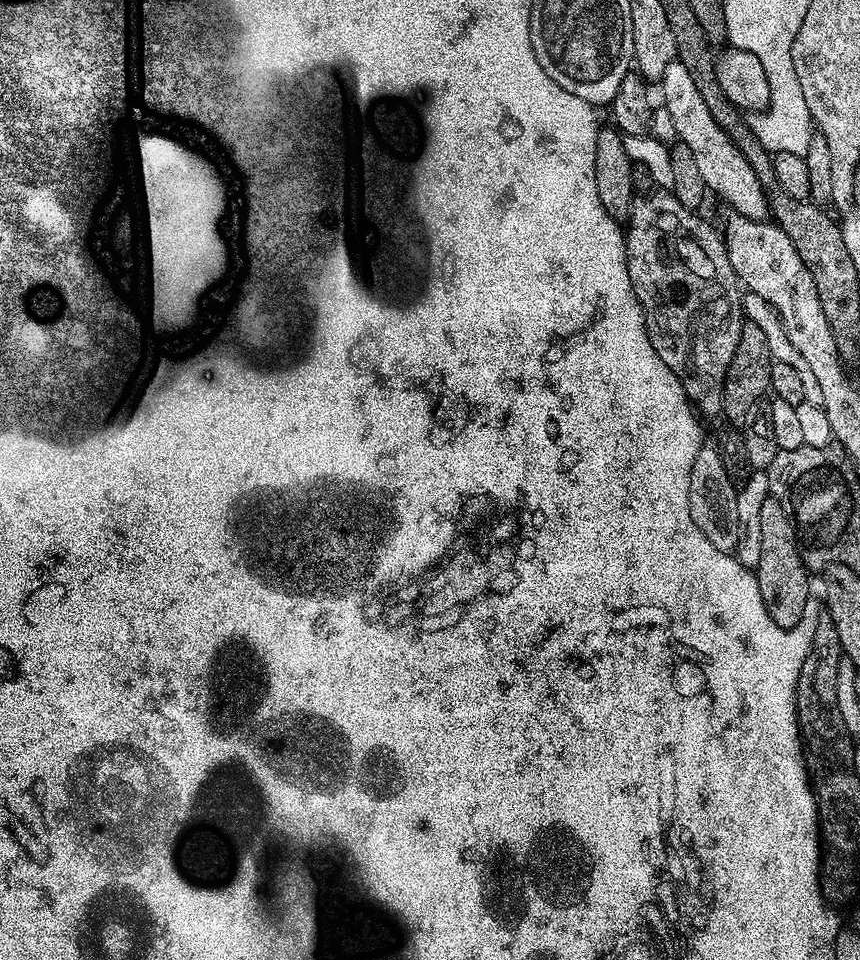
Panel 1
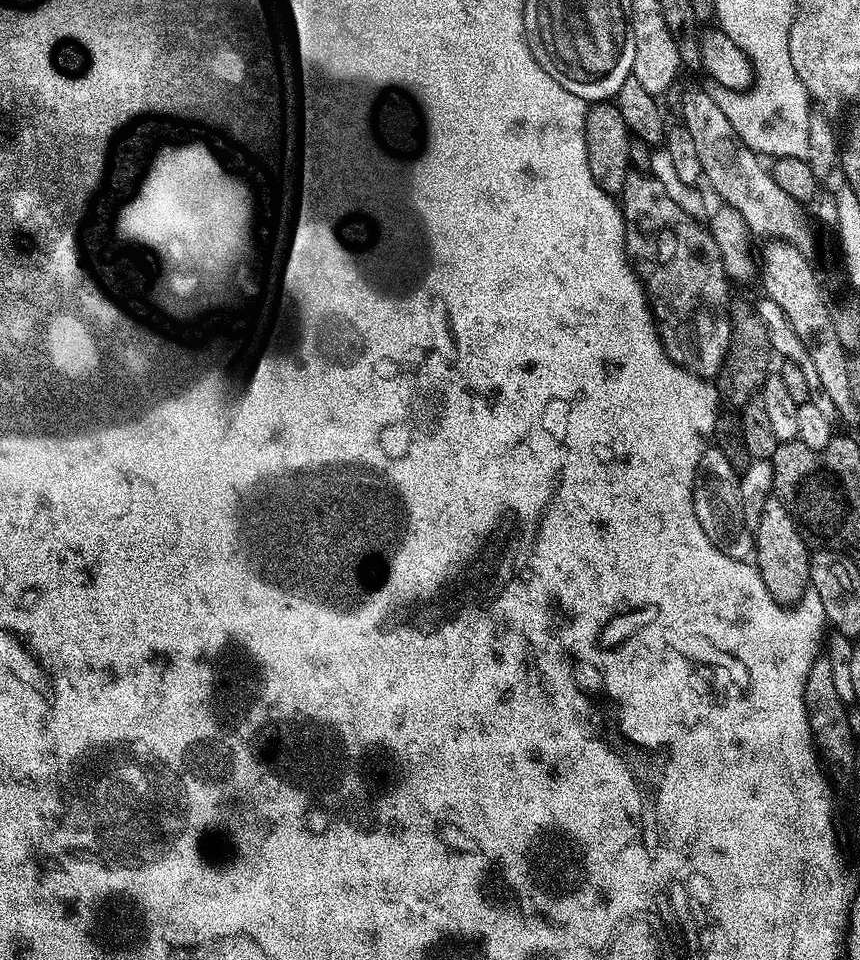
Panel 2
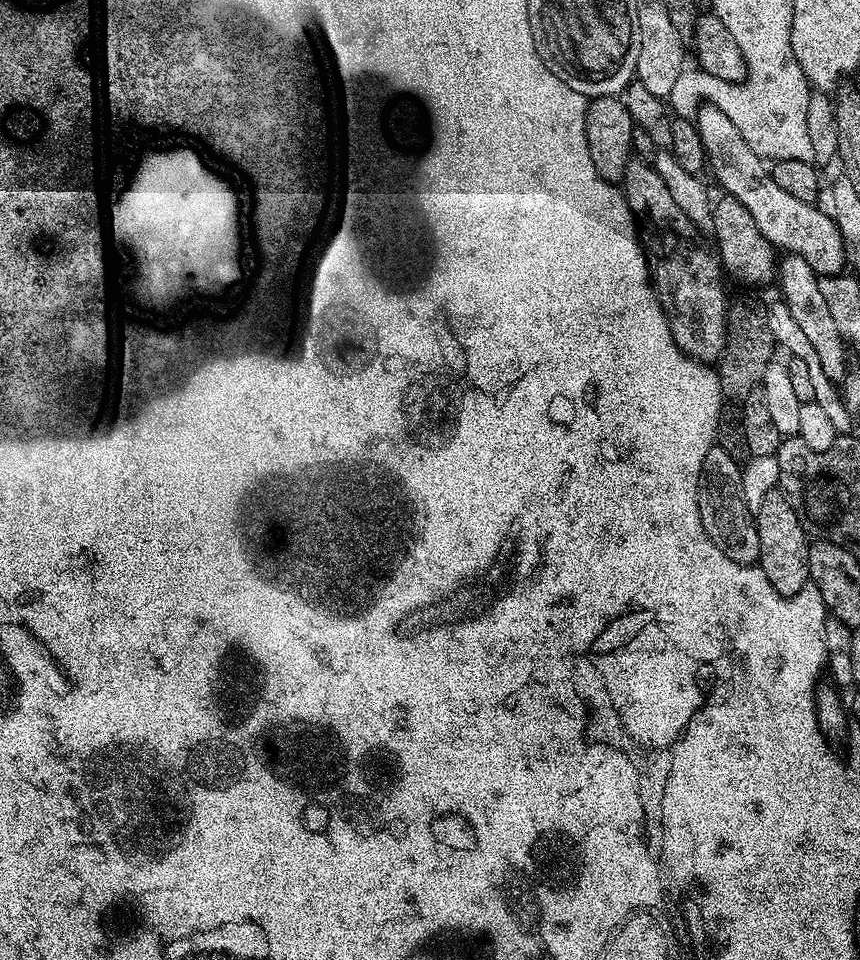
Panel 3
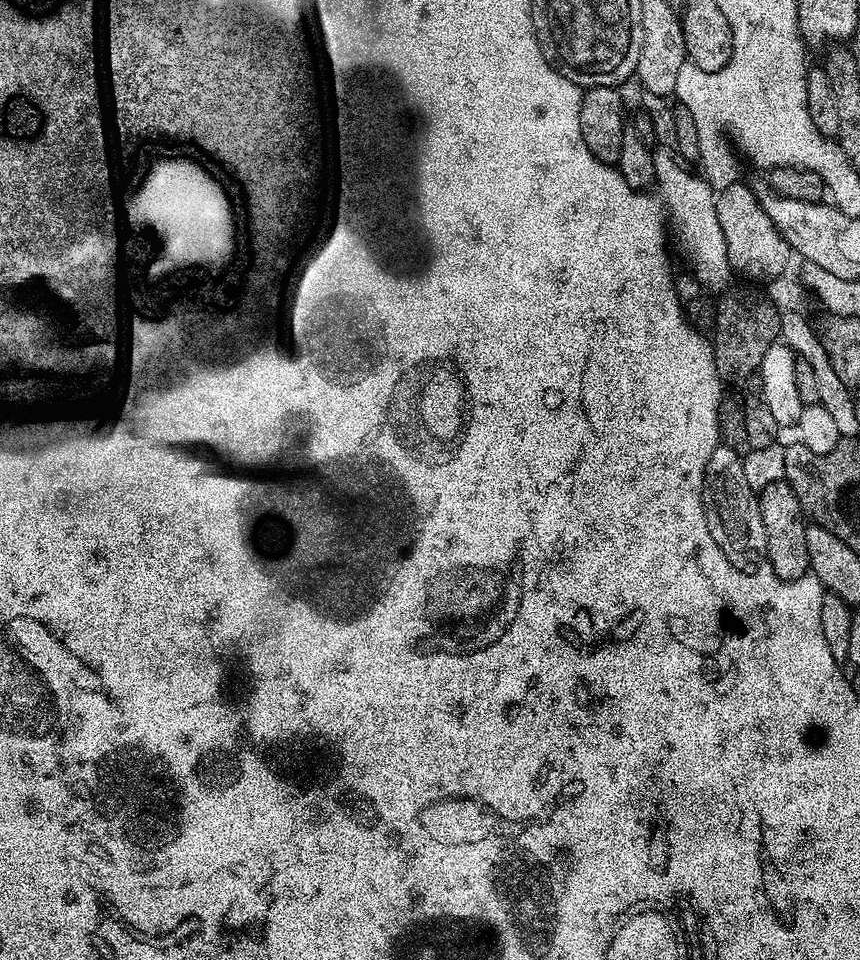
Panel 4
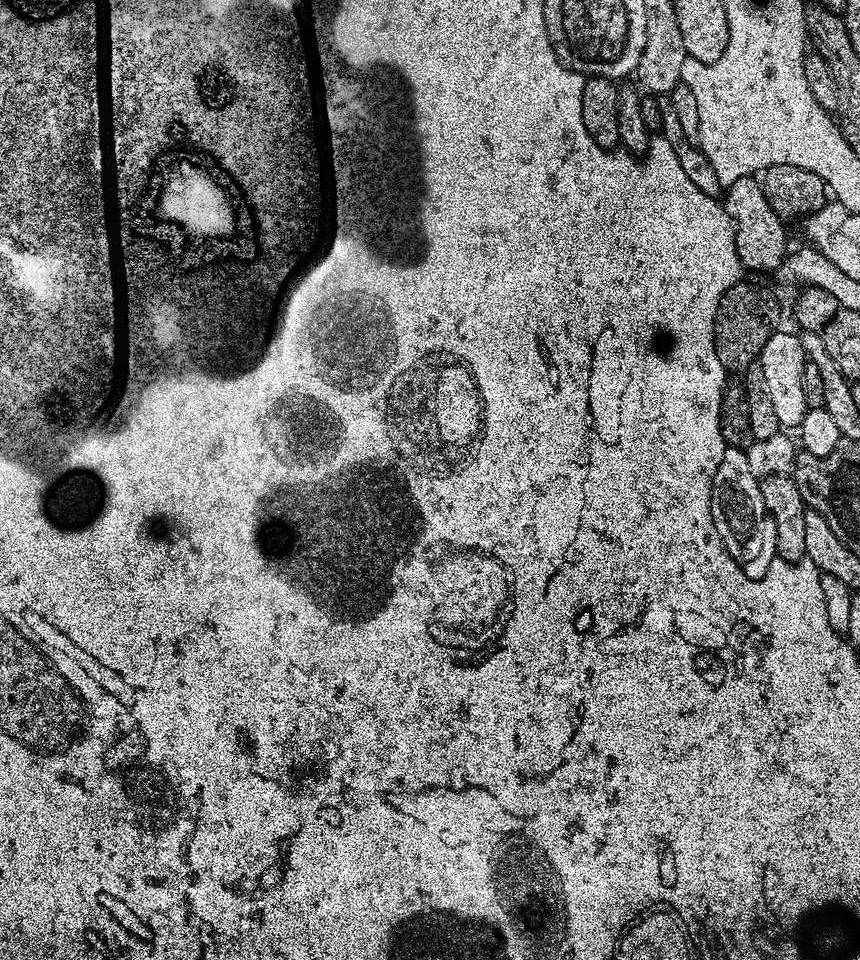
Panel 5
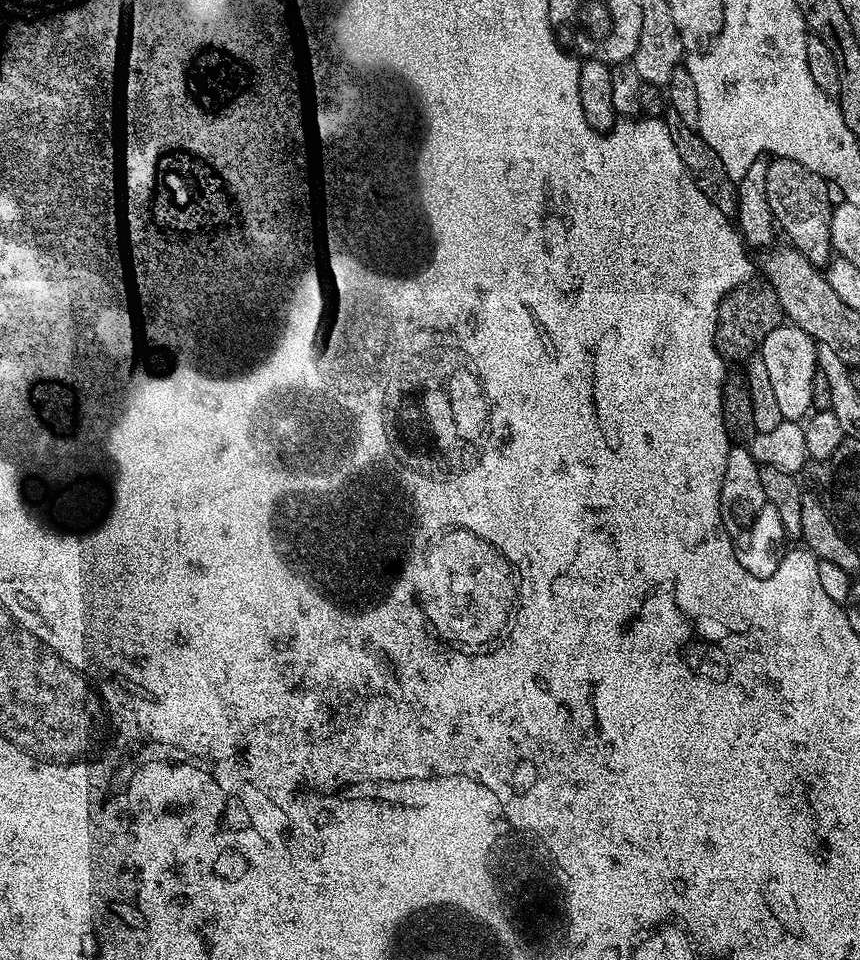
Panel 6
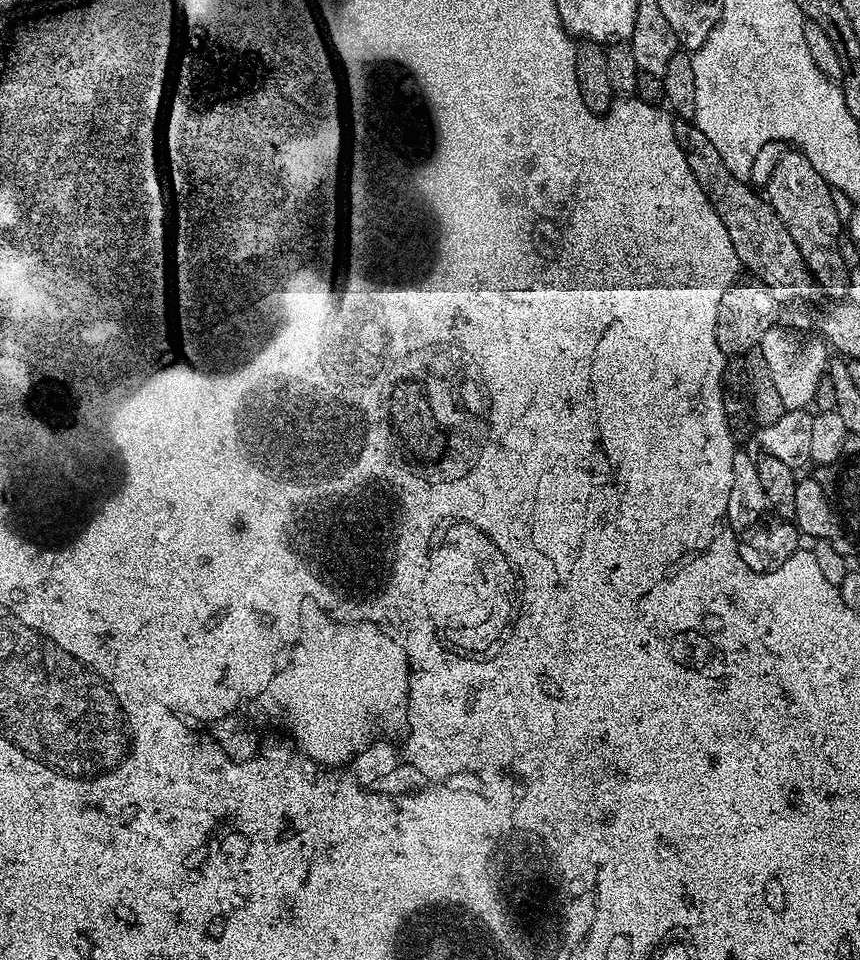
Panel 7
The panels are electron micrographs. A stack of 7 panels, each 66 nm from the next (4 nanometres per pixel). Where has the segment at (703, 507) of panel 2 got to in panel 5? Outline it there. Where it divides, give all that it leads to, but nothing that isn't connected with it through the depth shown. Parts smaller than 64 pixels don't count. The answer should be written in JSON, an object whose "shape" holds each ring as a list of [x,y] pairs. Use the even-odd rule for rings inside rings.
{"shape":[[[725,447],[722,462],[718,462],[718,470],[714,470],[712,479],[711,516],[727,553],[732,560],[740,563],[752,554],[748,546],[754,540],[753,534],[757,525],[766,516],[760,481],[761,477],[750,471],[750,462],[746,462],[746,451],[743,447]]]}

